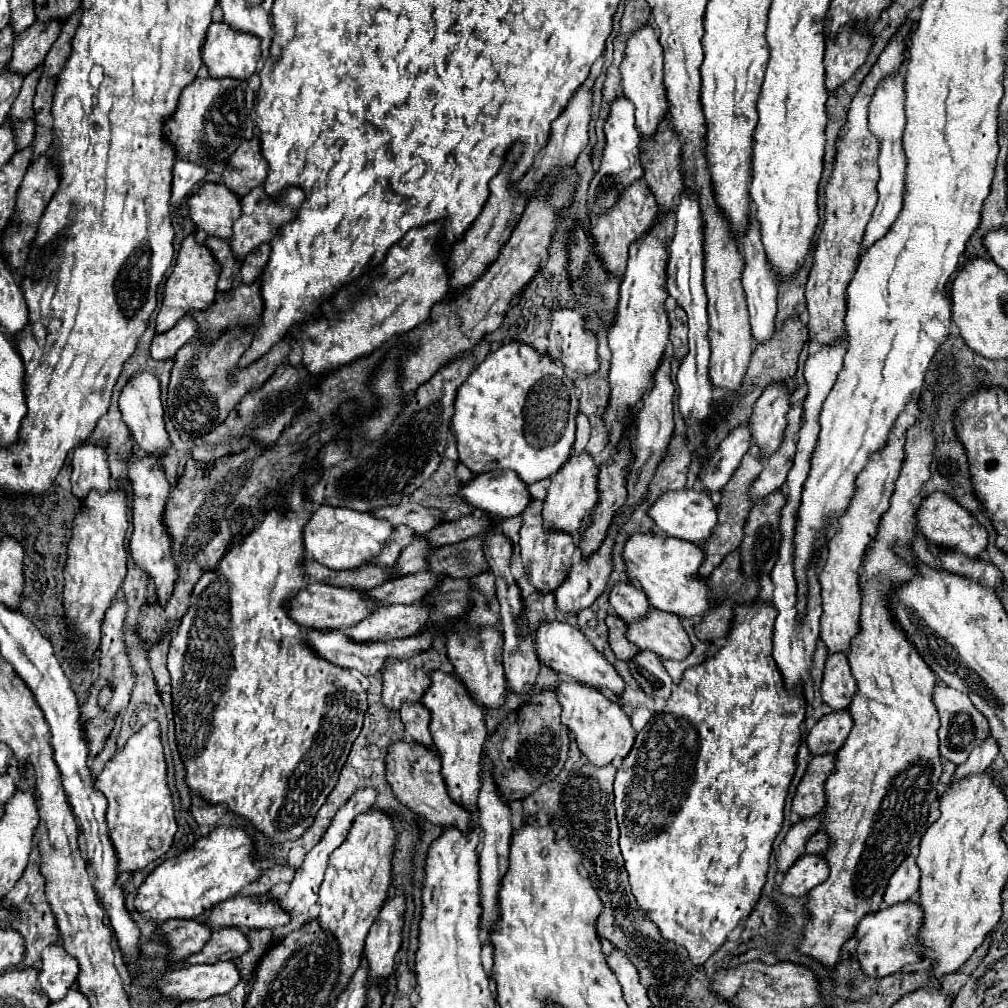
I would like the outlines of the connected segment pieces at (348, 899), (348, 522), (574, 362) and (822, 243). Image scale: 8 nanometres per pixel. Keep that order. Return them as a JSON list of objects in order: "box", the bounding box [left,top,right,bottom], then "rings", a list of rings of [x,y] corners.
[{"box":[318,806,398,1004],"rings":[[[372,806],[366,812],[358,814],[342,846],[338,846],[330,854],[326,876],[320,886],[322,908],[318,916],[322,928],[332,930],[334,936],[338,936],[342,948],[342,978],[338,978],[338,988],[334,988],[330,1004],[334,1004],[334,996],[338,996],[338,992],[348,984],[350,976],[356,972],[368,930],[388,898],[396,840],[398,834],[394,832],[394,820],[390,818],[390,814]]]},{"box":[304,506,394,570],"rings":[[[320,506],[304,528],[304,548],[312,558],[332,570],[354,570],[370,564],[384,550],[384,544],[394,534],[394,526],[368,512],[354,512],[346,508]]]},{"box":[548,308,598,376],"rings":[[[568,308],[554,310],[548,340],[550,358],[560,360],[566,368],[572,368],[586,376],[598,372],[598,340],[594,332],[586,328],[586,318],[580,312]]]},{"box":[806,22,910,344],"rings":[[[906,22],[898,34],[892,36],[888,42],[886,50],[880,54],[878,62],[870,70],[870,74],[864,78],[860,90],[856,92],[856,98],[850,104],[848,110],[848,122],[840,132],[840,142],[838,142],[838,156],[836,156],[836,166],[832,172],[832,178],[826,184],[826,210],[824,210],[824,226],[818,236],[818,244],[814,250],[814,266],[808,276],[806,284],[806,304],[808,304],[808,332],[810,340],[816,340],[818,344],[834,344],[836,340],[842,340],[846,336],[844,328],[844,314],[846,314],[846,288],[848,282],[852,280],[856,268],[858,268],[858,258],[862,256],[862,242],[866,234],[866,224],[872,218],[872,212],[878,202],[878,192],[876,184],[880,180],[878,174],[878,154],[880,154],[880,144],[878,140],[870,134],[868,130],[868,102],[874,96],[874,90],[878,82],[896,72],[902,54],[904,54],[904,36],[908,34],[910,22]]]}]

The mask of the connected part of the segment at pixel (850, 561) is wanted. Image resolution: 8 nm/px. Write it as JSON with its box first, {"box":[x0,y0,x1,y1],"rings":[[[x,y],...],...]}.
{"box":[820,410,916,652],"rings":[[[906,410],[898,416],[898,424],[894,424],[894,432],[890,434],[890,444],[874,454],[874,460],[866,466],[866,472],[858,476],[858,496],[854,504],[846,510],[846,516],[840,520],[840,530],[834,538],[828,540],[828,560],[820,572],[822,586],[822,618],[820,618],[820,638],[826,642],[828,652],[842,652],[850,648],[850,640],[858,634],[860,624],[860,586],[858,586],[858,570],[862,564],[862,556],[876,536],[882,514],[888,510],[890,496],[894,492],[894,482],[900,474],[900,466],[904,460],[904,434],[914,424],[916,412]]]}

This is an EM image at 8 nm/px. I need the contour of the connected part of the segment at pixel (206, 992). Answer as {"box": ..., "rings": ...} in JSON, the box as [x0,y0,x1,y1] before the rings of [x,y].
{"box":[158,962,240,1000],"rings":[[[218,962],[218,964],[194,964],[188,968],[172,970],[158,980],[158,988],[166,998],[176,1000],[208,1000],[218,994],[228,994],[240,982],[240,970],[234,962]]]}

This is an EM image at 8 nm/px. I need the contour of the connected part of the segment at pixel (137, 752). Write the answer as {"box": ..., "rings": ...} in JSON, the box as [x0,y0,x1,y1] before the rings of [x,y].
{"box":[96,720,178,872],"rings":[[[150,720],[134,736],[130,736],[126,746],[106,762],[104,770],[96,778],[96,784],[108,800],[106,820],[110,838],[114,840],[114,848],[118,852],[120,872],[140,870],[170,850],[178,822],[166,776],[166,758],[158,720]]]}

